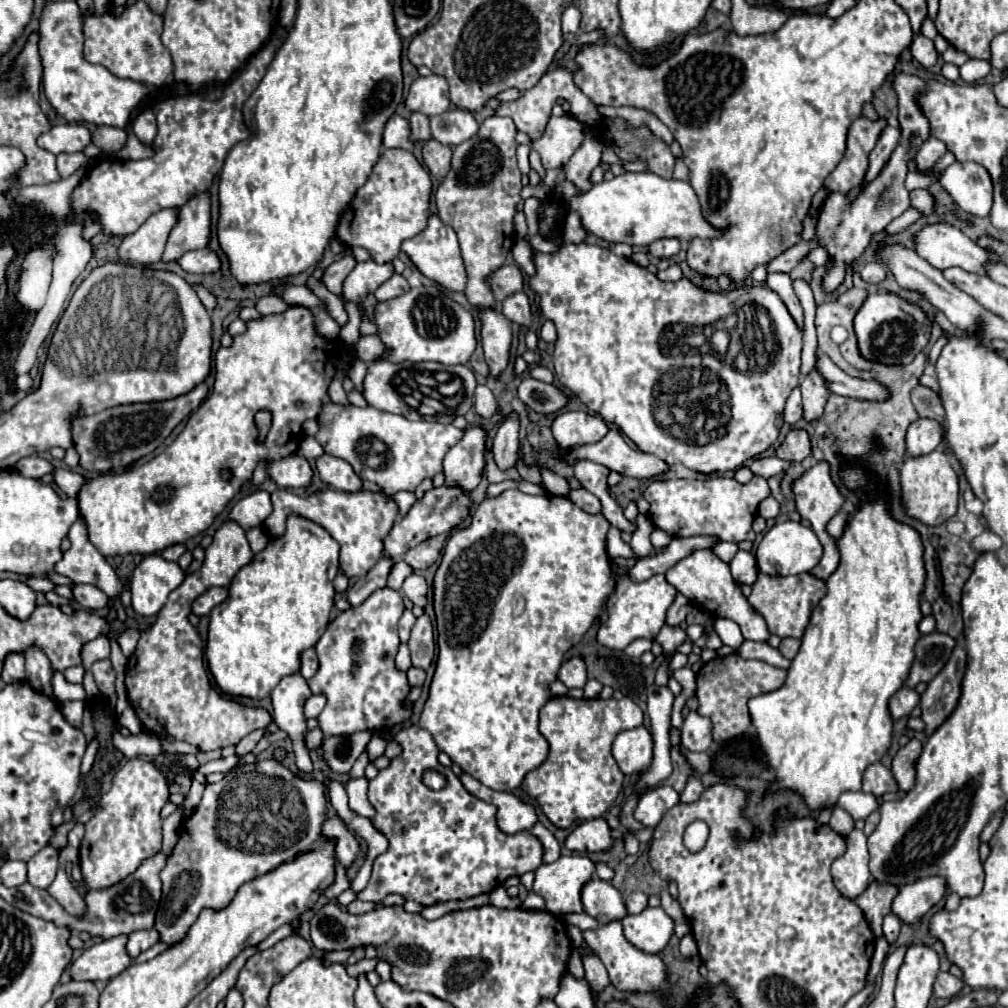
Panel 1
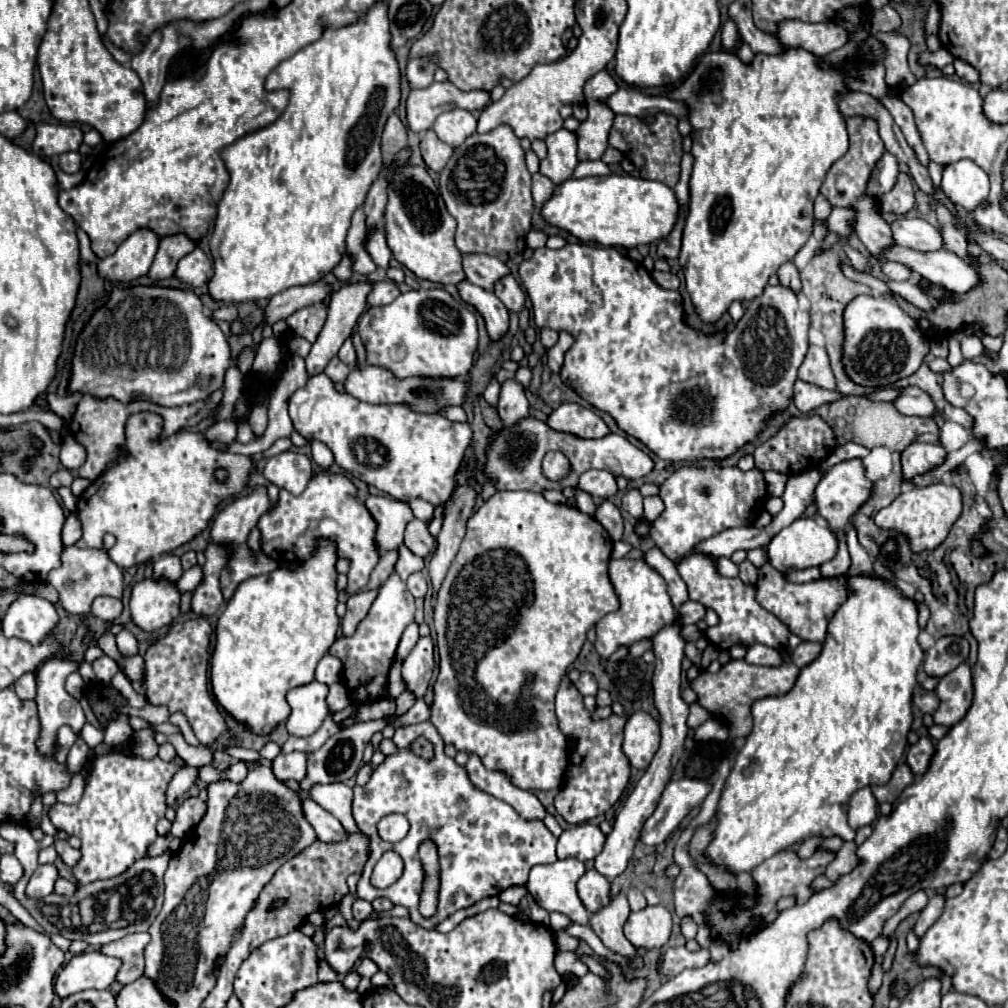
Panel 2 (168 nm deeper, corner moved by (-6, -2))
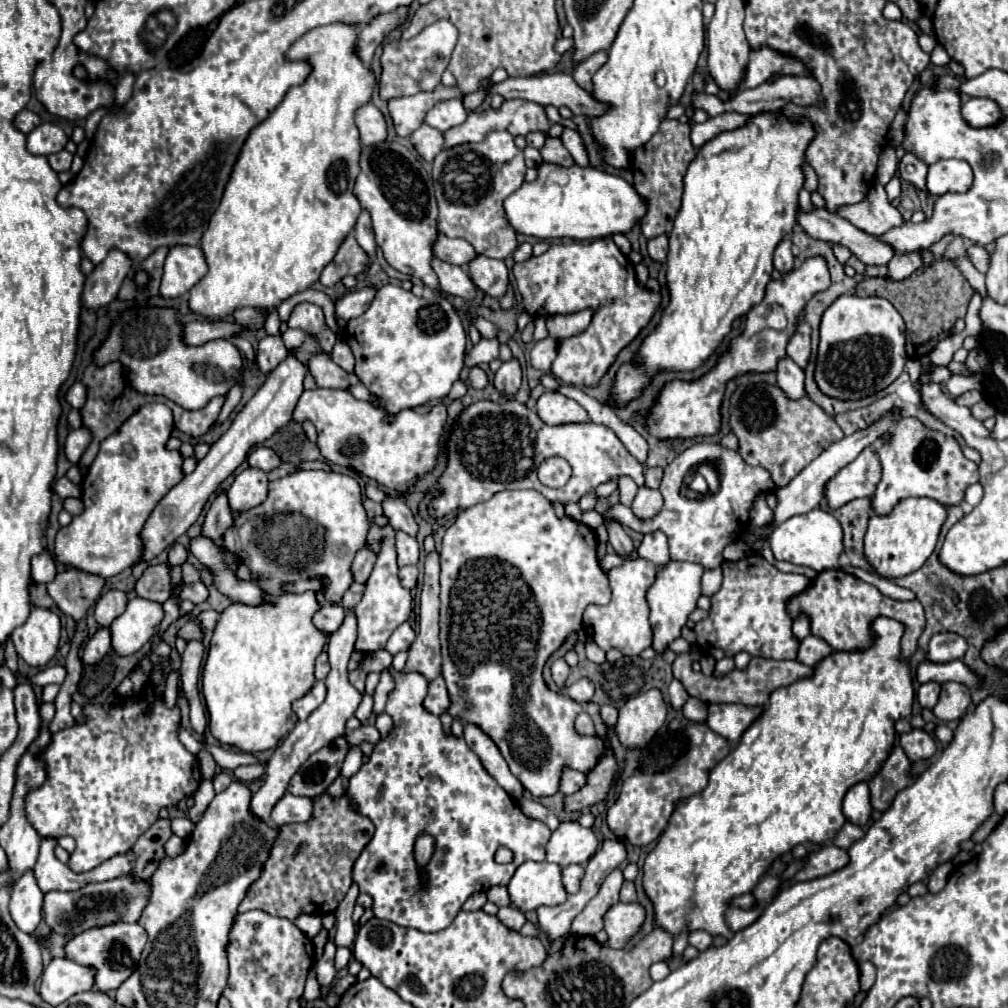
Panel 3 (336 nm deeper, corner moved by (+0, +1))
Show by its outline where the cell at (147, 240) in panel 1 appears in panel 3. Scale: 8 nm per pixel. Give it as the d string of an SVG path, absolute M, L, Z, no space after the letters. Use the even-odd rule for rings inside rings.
M112 248L112 252L108 252L108 256L92 270L92 274L86 276L82 296L84 306L88 310L96 310L100 306L110 304L116 298L130 268L132 258L126 252Z

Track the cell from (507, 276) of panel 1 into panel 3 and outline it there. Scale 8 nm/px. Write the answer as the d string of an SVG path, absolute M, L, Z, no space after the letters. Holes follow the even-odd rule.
M438 234L438 240L434 244L434 254L436 258L448 262L448 264L456 264L460 268L468 268L468 264L478 256L476 250L472 248L472 244L468 244L462 238L448 238L444 234Z

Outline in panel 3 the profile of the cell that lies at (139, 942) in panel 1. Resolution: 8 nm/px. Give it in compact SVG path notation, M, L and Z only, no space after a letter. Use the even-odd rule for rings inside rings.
M116 922L116 924L92 928L92 930L86 930L84 934L74 936L66 944L66 956L78 964L94 966L96 968L96 988L102 992L108 992L108 990L118 988L136 970L140 952L144 948L146 940L148 940L148 936L140 924Z

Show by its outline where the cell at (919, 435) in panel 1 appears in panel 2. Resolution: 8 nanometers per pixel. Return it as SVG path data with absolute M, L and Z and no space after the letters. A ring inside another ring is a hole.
M914 441L910 443L902 453L902 483L912 483L916 475L926 475L928 471L936 469L938 465L944 463L946 451L942 445L936 443L922 443Z

